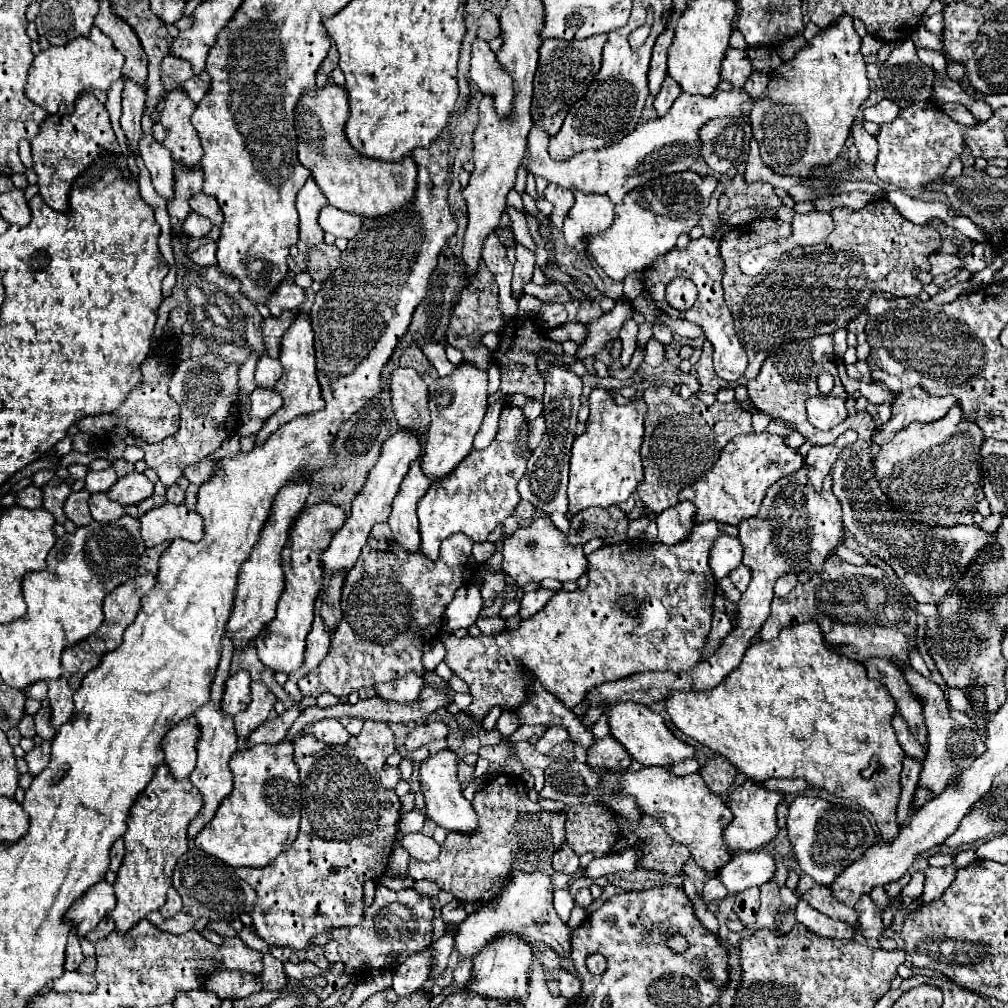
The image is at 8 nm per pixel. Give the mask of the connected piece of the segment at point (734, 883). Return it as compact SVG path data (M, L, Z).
M744 852L736 854L724 868L718 870L716 878L724 884L728 894L738 894L752 886L762 886L774 876L774 858L766 852Z

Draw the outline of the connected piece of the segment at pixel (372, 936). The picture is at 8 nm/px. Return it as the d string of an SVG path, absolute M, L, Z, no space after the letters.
M376 886L376 896L372 906L366 910L366 918L358 926L348 926L348 928L334 928L332 930L332 940L324 948L324 956L328 962L342 962L346 966L346 972L350 976L360 974L360 972L372 972L372 970L394 970L400 962L404 962L408 956L422 952L432 944L432 902L428 896L420 896L414 888L406 890L388 890L386 886Z

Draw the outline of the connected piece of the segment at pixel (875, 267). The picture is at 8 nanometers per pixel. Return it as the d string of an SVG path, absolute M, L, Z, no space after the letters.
M886 198L872 200L868 206L862 210L850 210L850 208L834 208L830 212L834 218L834 230L828 236L826 242L820 242L816 246L804 246L804 248L794 248L784 252L780 258L770 262L770 268L766 268L762 274L756 276L746 276L740 270L740 256L756 246L764 246L768 242L778 242L780 238L788 238L792 228L790 224L782 220L752 220L748 224L732 228L728 234L722 236L720 240L720 252L722 260L726 264L724 268L724 298L726 304L734 316L734 326L736 334L740 336L740 342L744 344L744 350L748 354L748 368L740 380L734 380L732 384L720 380L714 372L712 354L713 346L705 340L702 346L700 361L696 364L696 374L700 383L701 392L712 392L716 394L720 388L736 388L740 384L746 384L748 380L756 378L764 360L772 350L776 350L784 340L808 340L812 336L826 336L834 334L836 330L844 328L852 316L862 314L864 304L870 300L870 290L872 292L892 292L894 296L918 296L922 292L922 282L916 278L916 272L928 270L928 256L938 252L942 240L938 230L930 226L918 226L906 220Z

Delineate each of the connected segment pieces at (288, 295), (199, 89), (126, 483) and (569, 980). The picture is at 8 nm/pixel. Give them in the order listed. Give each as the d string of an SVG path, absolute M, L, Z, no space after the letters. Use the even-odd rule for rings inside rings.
M288 272L288 276L272 294L272 298L266 302L272 316L280 316L284 310L298 310L308 300L304 288L300 288L294 282L294 276L296 276L294 272Z
M202 70L198 76L194 76L194 78L190 78L190 80L186 80L186 82L182 84L182 90L184 90L194 102L200 102L202 96L208 92L208 88L210 88L210 76L206 74L206 70Z
M130 472L130 474L118 478L118 482L106 494L114 502L128 506L128 504L136 504L136 502L152 496L152 492L154 492L152 480L148 480L144 474Z
M562 966L558 968L558 982L560 982L560 994L564 998L570 1000L570 998L578 996L578 992L580 992L580 980L572 972L564 970Z

